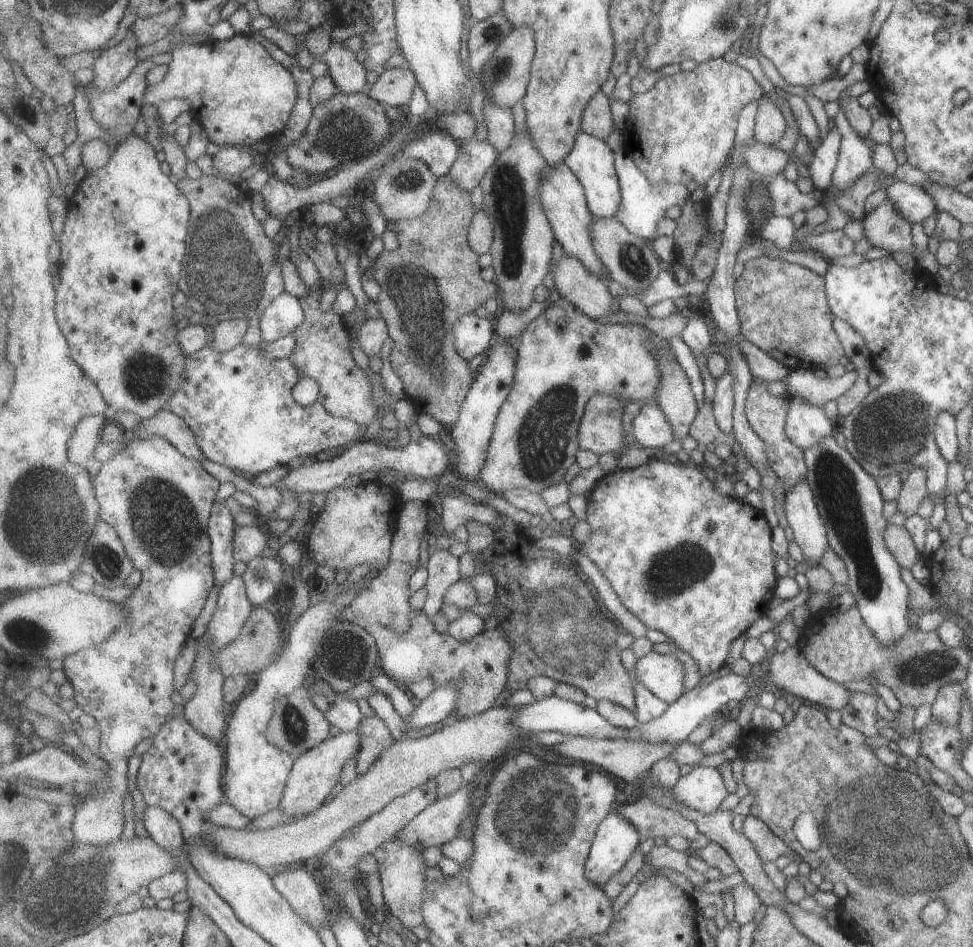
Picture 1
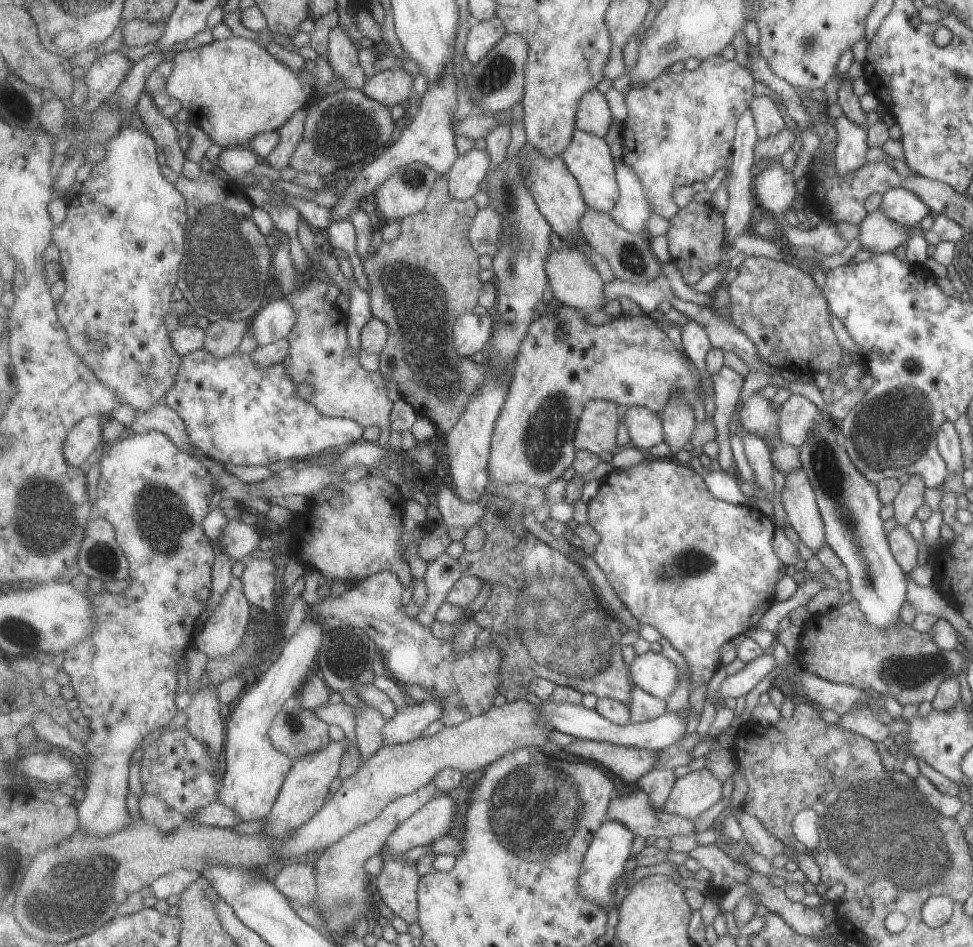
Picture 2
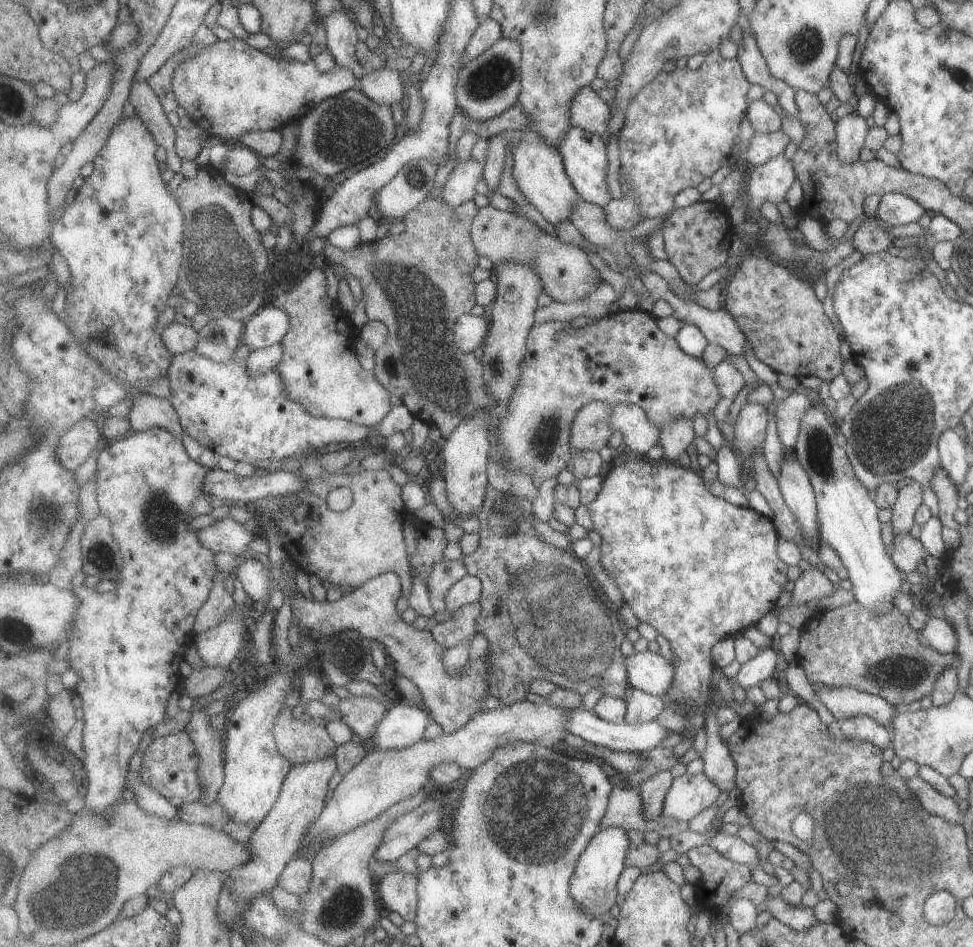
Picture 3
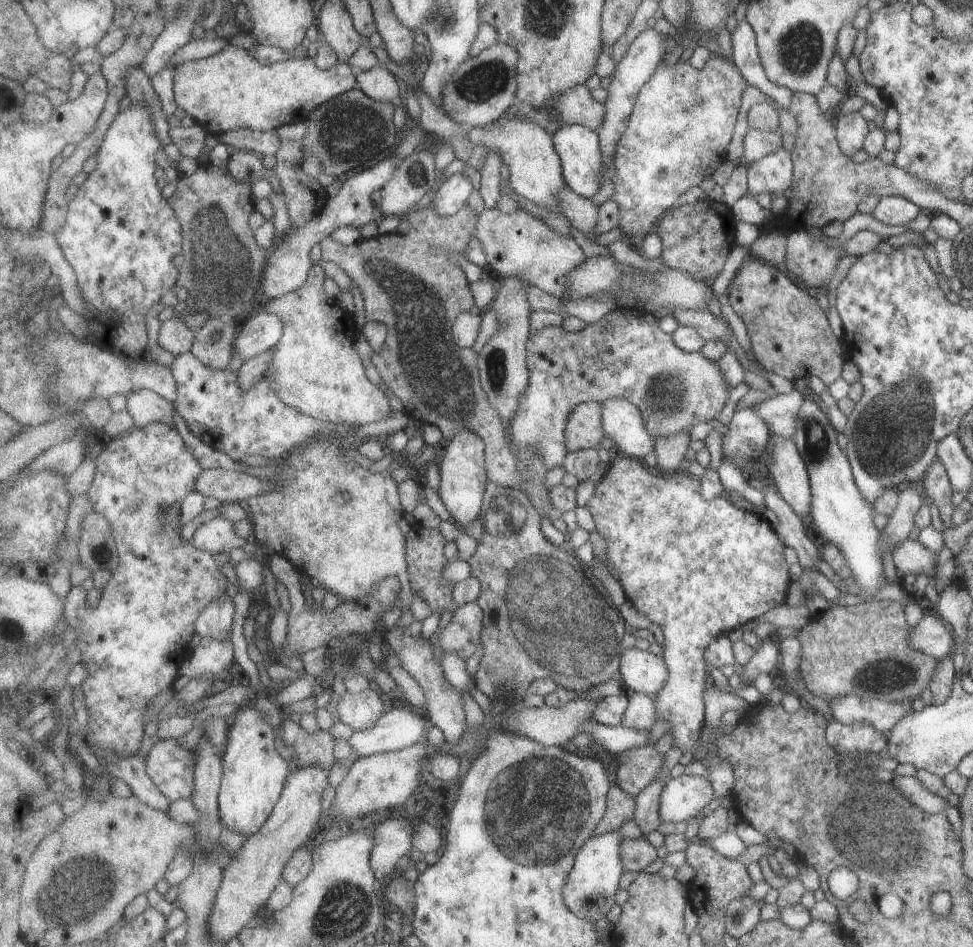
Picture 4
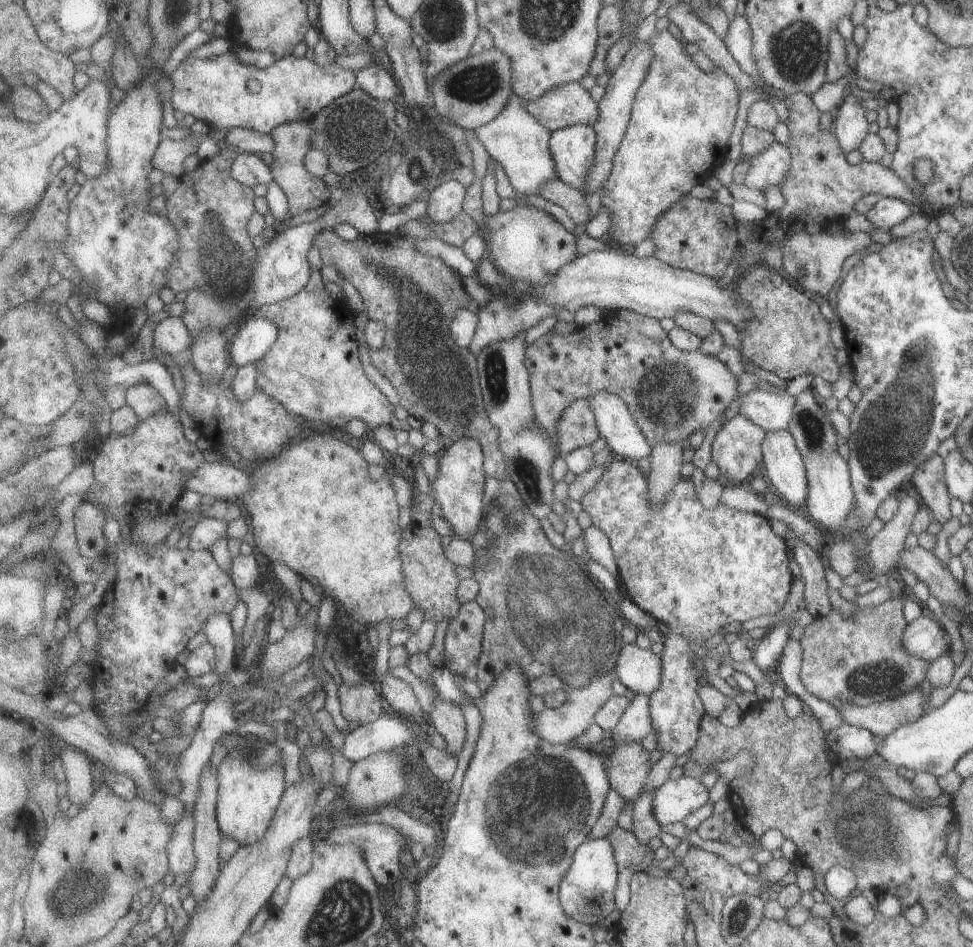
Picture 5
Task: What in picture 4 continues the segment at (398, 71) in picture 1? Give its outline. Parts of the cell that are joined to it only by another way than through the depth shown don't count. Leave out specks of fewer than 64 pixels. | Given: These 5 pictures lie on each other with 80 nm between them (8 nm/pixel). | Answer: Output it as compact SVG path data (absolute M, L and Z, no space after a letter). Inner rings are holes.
M383 66L361 71L356 75L357 88L366 92L370 97L384 103L396 103L399 96L399 85L395 75Z

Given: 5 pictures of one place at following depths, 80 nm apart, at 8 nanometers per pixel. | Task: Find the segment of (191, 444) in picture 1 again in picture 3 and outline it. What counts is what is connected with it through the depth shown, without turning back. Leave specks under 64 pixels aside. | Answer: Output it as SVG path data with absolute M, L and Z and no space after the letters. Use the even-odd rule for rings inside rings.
M145 392L132 395L131 400L132 407L127 416L133 431L141 432L151 427L159 427L171 431L182 440L185 430L179 413L169 399Z

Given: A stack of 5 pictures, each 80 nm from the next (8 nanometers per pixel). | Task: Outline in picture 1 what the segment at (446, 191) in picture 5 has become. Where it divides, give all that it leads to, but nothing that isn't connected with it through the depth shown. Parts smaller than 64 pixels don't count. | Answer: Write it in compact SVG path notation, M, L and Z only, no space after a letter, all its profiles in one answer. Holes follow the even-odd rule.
M475 137L460 141L460 153L451 167L449 176L457 186L463 190L471 192L473 188L480 186L481 181L486 177L487 171L497 162L498 152L497 148L493 146L487 139L484 141L477 140Z

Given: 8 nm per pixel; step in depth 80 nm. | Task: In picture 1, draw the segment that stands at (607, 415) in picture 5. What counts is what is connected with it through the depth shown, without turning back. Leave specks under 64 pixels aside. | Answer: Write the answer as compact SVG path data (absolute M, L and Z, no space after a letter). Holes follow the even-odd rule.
M645 404L632 420L632 433L635 441L645 448L659 451L671 442L674 432L659 404Z

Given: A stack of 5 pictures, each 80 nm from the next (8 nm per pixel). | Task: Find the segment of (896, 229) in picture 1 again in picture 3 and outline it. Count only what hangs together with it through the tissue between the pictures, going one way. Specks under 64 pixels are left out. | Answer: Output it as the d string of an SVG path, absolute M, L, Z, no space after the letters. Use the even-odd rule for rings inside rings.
M866 217L864 223L861 224L851 238L855 250L858 250L863 256L887 250L893 237L889 235L885 228L881 228L881 225L882 227L888 226L879 218Z

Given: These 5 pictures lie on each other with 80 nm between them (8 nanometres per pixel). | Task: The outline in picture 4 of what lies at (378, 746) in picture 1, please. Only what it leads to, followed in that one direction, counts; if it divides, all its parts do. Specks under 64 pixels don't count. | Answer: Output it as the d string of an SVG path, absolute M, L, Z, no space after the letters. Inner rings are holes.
M375 685L367 687L360 693L345 691L345 693L340 696L340 702L337 706L339 719L343 723L347 723L353 731L373 727L374 724L386 713L385 702L381 700L379 694L379 688Z

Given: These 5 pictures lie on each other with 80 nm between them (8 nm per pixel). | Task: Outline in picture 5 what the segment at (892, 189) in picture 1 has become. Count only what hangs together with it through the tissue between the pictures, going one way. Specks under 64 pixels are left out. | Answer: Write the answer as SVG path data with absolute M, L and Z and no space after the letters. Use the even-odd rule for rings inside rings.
M895 197L882 199L867 214L864 214L875 228L888 231L891 226L905 220L912 212L917 211L913 205Z

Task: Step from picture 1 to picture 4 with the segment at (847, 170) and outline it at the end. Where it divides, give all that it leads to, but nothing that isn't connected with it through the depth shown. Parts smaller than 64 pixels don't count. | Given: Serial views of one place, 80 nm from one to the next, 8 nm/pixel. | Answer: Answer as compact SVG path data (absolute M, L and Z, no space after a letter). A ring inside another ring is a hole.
M859 111L837 115L834 120L839 146L847 156L852 157L864 148L865 139L871 132L869 122Z

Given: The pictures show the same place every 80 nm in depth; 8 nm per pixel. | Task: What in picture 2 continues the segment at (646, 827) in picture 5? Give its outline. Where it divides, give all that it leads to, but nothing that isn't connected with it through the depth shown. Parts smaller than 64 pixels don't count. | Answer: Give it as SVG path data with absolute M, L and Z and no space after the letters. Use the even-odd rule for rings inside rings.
M659 768L642 776L637 785L649 795L651 804L659 811L663 811L664 804L669 798L677 779L673 769Z

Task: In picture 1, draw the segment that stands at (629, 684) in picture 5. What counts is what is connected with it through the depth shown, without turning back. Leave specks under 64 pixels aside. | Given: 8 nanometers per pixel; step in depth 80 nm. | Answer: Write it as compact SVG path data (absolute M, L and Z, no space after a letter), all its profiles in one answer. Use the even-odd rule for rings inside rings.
M651 651L637 660L632 673L635 680L641 681L657 698L669 704L684 694L685 666L674 655Z

